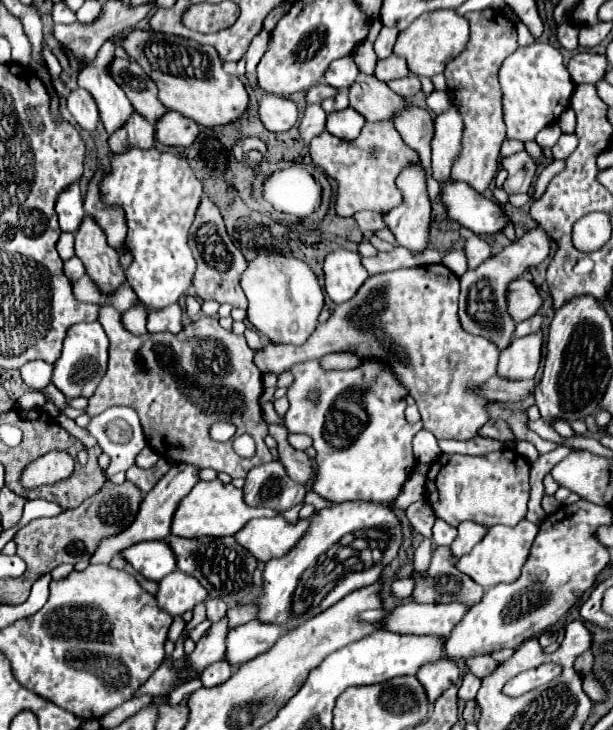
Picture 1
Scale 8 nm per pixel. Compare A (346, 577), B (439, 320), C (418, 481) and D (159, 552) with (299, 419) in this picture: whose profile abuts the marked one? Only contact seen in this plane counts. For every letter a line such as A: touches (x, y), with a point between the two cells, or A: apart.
A: touches (361, 501)
B: touches (391, 368)
C: touches (401, 487)
D: apart

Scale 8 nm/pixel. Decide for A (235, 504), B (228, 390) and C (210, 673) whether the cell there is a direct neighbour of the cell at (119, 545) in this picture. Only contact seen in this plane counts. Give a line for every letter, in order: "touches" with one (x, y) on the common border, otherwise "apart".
A: touches (178, 504)
B: touches (187, 464)
C: apart

